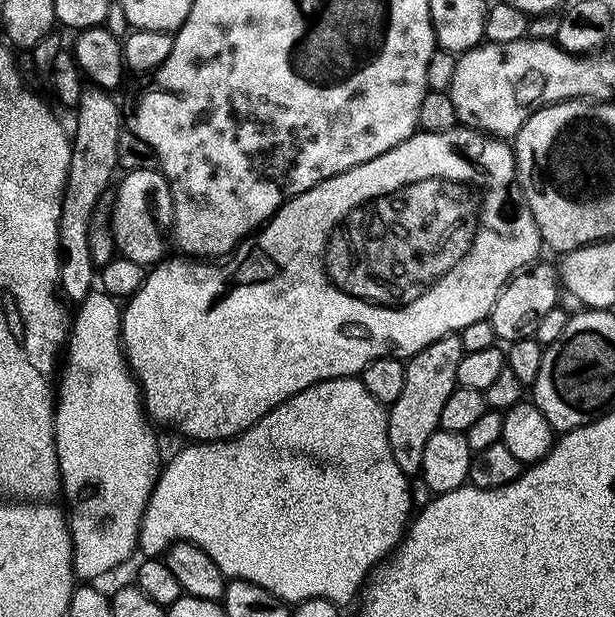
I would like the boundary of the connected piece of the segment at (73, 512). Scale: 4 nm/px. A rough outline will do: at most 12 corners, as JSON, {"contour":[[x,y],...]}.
{"contour":[[120,304],[74,310],[55,448],[75,573],[136,554],[161,458]]}

